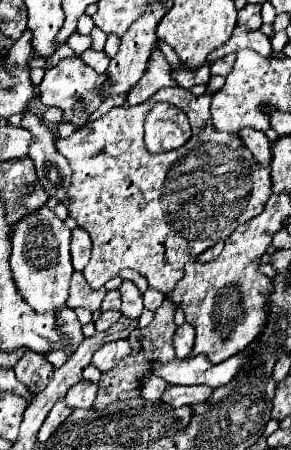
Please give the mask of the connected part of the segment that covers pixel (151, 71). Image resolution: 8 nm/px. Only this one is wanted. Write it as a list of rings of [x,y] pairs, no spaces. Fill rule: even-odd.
[[[154,47],[142,79],[128,93],[128,103],[138,105],[138,103],[146,101],[150,95],[154,95],[162,87],[176,87],[176,81],[172,79],[172,69],[164,61],[164,55],[160,53],[158,47]]]

